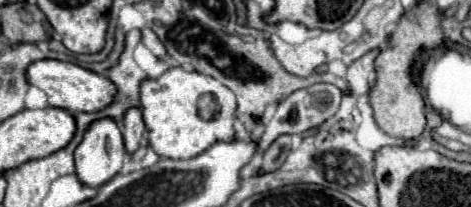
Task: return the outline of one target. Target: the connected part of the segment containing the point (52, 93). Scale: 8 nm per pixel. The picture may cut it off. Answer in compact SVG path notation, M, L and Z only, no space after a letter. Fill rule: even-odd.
M61 60L33 62L27 68L27 80L47 94L49 106L63 108L69 112L99 112L99 110L107 108L117 94L115 84L107 76L91 72L91 70L71 64L71 62L61 62Z

